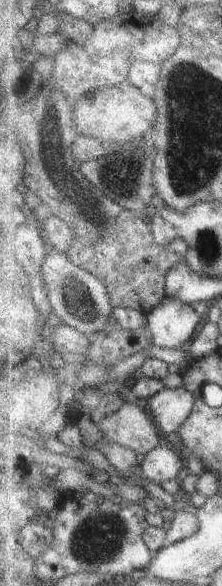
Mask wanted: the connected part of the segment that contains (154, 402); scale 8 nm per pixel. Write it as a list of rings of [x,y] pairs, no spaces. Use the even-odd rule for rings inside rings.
[[[183,385],[181,388],[166,387],[159,394],[148,399],[149,412],[153,415],[159,428],[170,435],[187,422],[194,413],[198,397]]]

